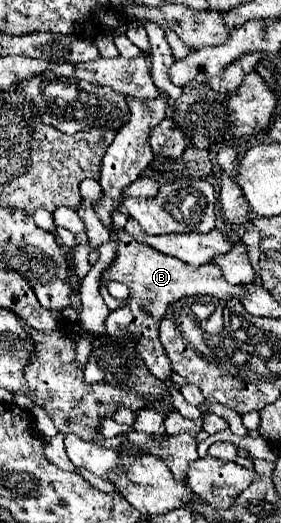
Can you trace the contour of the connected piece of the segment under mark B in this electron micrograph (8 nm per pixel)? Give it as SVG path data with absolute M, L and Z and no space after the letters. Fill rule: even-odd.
M115 230L115 240L117 240L117 254L113 258L113 262L101 272L101 284L107 284L111 280L123 282L129 288L129 302L123 304L121 308L117 308L115 312L111 312L105 320L105 330L109 336L113 338L129 338L135 342L139 356L145 360L149 372L163 380L171 392L173 398L173 408L185 416L185 418L199 418L201 410L197 406L191 406L189 402L185 402L183 394L173 388L171 382L171 362L167 358L167 352L159 340L159 322L165 316L165 310L169 304L177 302L179 298L185 296L195 296L195 294L203 294L203 296L215 296L219 300L227 300L227 298L241 298L243 294L243 286L231 286L217 264L203 264L203 266L187 266L185 262L167 256L159 250L153 250L147 244L139 244L135 238L131 238L129 234L125 234L123 230Z

